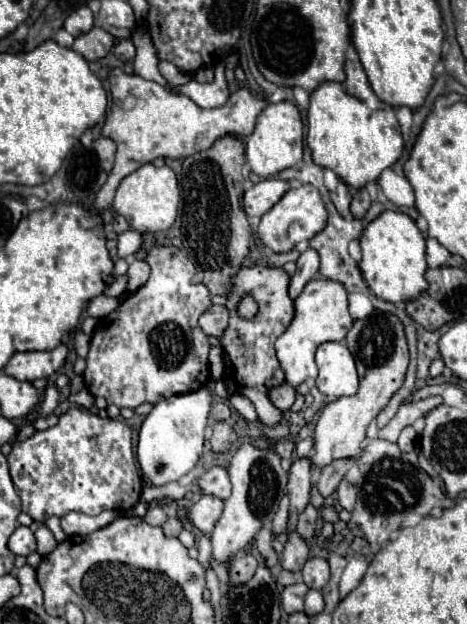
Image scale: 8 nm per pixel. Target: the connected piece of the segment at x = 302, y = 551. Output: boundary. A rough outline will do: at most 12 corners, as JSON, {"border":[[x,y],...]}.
{"border":[[291,532],[281,554],[283,568],[299,572],[309,558],[307,542]]}

